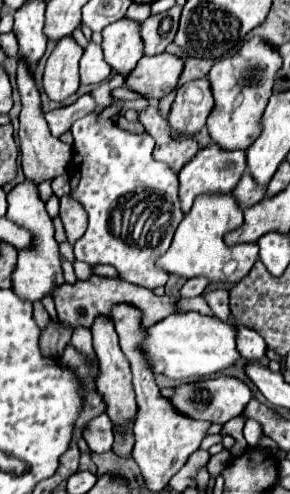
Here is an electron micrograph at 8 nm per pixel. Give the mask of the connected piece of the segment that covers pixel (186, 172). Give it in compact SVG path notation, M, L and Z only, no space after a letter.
M211 144L203 150L199 150L193 160L181 168L179 172L179 198L181 198L181 210L189 212L193 206L193 200L199 194L227 194L231 192L237 182L241 180L243 172L247 168L247 156L245 150L223 150L217 144Z

